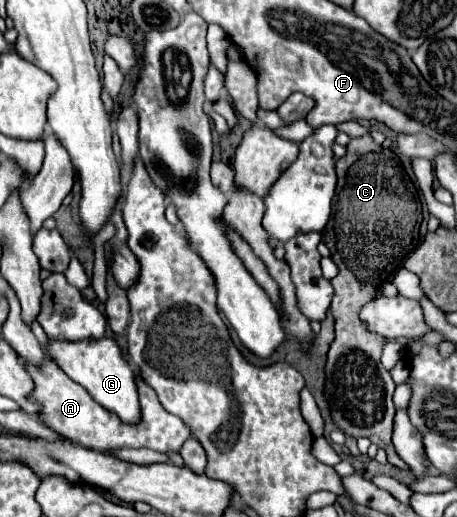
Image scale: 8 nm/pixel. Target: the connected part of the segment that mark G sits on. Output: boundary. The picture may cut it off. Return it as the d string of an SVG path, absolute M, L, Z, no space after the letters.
M102 338L100 342L50 342L50 354L68 378L86 388L88 394L104 406L104 410L114 412L124 424L140 422L140 402L132 368L122 358L120 348L112 338Z

